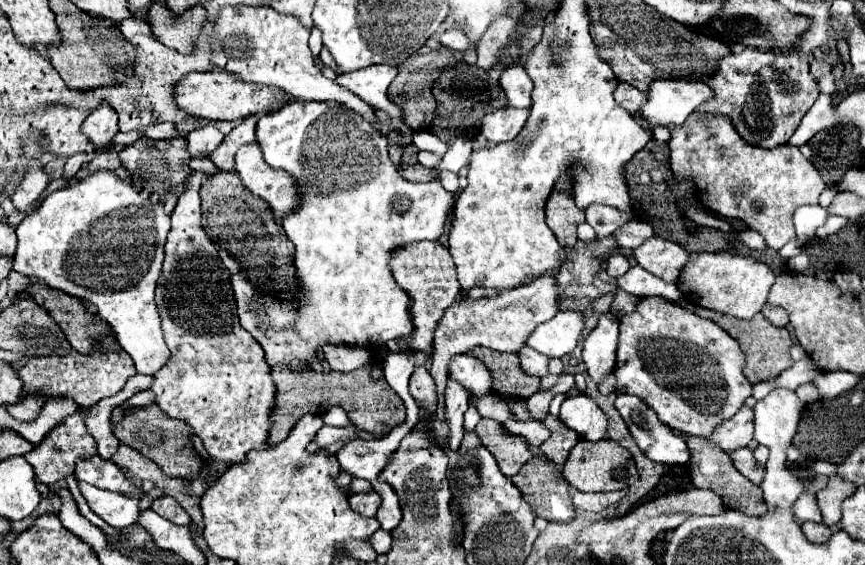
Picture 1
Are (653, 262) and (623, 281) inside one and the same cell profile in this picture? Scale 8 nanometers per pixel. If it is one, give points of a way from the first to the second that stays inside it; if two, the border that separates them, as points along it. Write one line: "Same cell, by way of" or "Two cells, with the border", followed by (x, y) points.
Two cells, with the border (637, 265), (667, 283), (676, 283)

